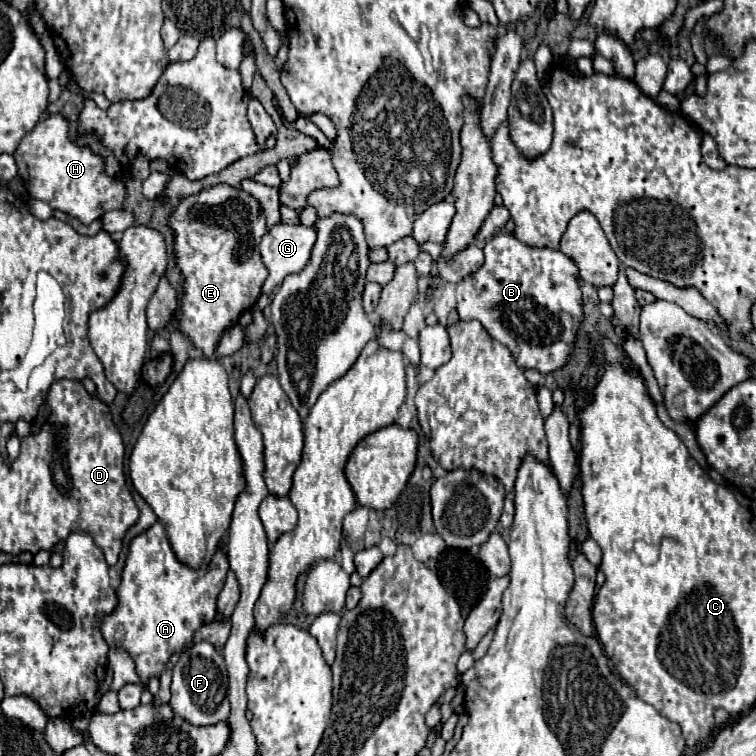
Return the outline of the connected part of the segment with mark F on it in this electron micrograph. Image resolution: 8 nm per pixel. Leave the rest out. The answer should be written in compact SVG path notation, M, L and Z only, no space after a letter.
M198 642L180 656L172 676L170 706L178 716L196 726L212 726L220 720L228 720L228 670L224 668L222 654L210 642Z

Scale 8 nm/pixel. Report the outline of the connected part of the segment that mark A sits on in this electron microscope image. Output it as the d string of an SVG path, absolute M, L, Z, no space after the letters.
M156 522L144 534L140 534L138 538L132 540L126 568L122 572L122 582L118 588L118 608L112 612L112 616L106 616L102 620L102 636L110 648L120 646L120 648L128 650L128 654L136 662L136 672L140 674L144 684L148 682L150 676L162 674L172 652L182 650L184 644L188 644L192 640L192 634L202 624L216 618L216 598L218 598L218 594L224 586L224 580L226 580L226 574L228 574L228 558L222 548L224 546L220 546L214 552L210 564L206 564L202 568L190 568L190 566L182 564L180 560L176 560L172 548L168 544L164 526L160 522Z

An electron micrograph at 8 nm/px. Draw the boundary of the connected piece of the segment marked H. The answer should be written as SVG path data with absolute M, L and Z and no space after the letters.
M48 114L40 118L32 132L28 132L14 152L18 174L28 192L36 200L48 202L54 210L78 218L84 226L102 218L104 212L120 210L128 198L122 180L106 174L104 156L94 154L90 146L78 146L68 138L70 122L62 114Z

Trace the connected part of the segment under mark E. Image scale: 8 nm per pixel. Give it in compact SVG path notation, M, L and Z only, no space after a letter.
M218 184L182 198L170 214L168 226L174 232L176 268L184 276L180 308L172 314L168 328L184 334L194 348L212 358L222 334L256 304L268 276L258 252L260 240L268 232L264 214L242 188Z

